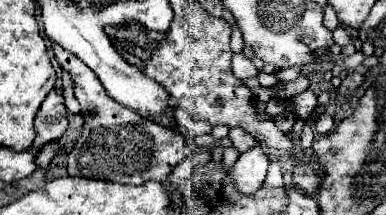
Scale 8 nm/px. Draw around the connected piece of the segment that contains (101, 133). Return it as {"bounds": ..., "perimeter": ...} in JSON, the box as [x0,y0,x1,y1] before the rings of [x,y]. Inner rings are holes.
{"bounds":[52,42,190,184],"perimeter":[[[52,42],[54,58],[58,60],[60,68],[70,74],[74,80],[74,96],[82,106],[82,112],[94,110],[96,116],[84,114],[84,130],[72,152],[68,154],[68,174],[70,176],[84,176],[84,178],[100,178],[100,180],[114,180],[120,184],[144,184],[148,180],[168,184],[168,174],[172,168],[190,156],[190,148],[186,146],[184,136],[178,130],[168,130],[154,122],[148,122],[134,114],[132,110],[118,106],[102,88],[96,74],[80,62],[74,54],[68,54],[62,46]]]}

